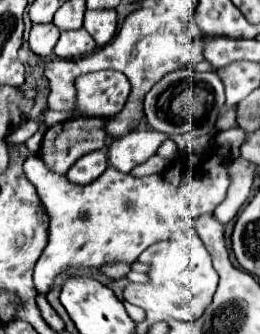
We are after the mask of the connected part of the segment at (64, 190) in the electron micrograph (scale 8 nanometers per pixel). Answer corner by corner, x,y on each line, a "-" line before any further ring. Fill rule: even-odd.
202,153
208,155
206,167
186,171
180,165
168,167
164,173
150,175
150,177
132,177
126,173
120,173
114,167
108,167
96,181
88,185
76,185
66,179
66,175
46,171
48,167
38,159
38,155
32,155
24,163
24,173
30,179
30,183
36,187
46,213
50,219
56,219
56,223
50,225
50,239
48,247
44,249
44,255
38,259
36,269
34,269
34,287
36,293
48,293
54,277
62,271
68,269
86,269
86,267
100,267
100,265
124,261
133,263
139,255
156,241
201,241
194,223
196,219
204,213
212,213
226,197
230,177
228,177
228,163
224,157
214,155
214,153

